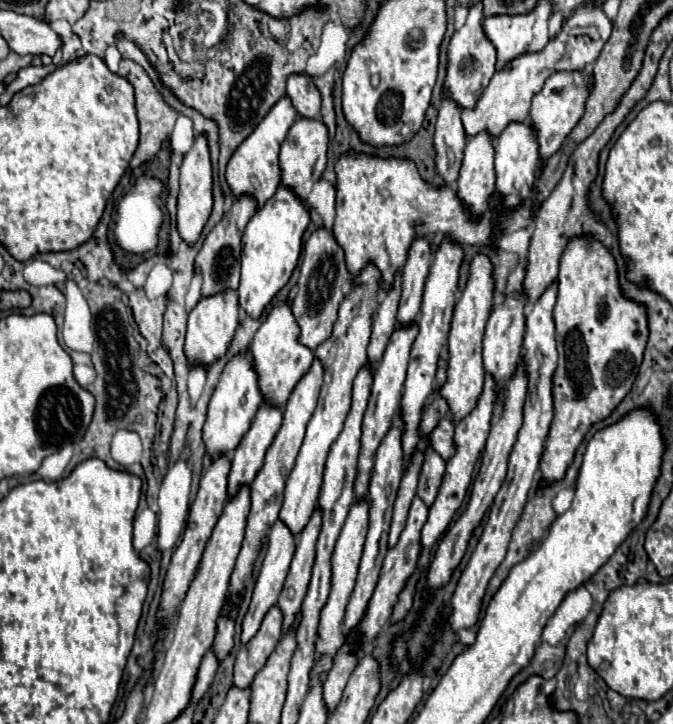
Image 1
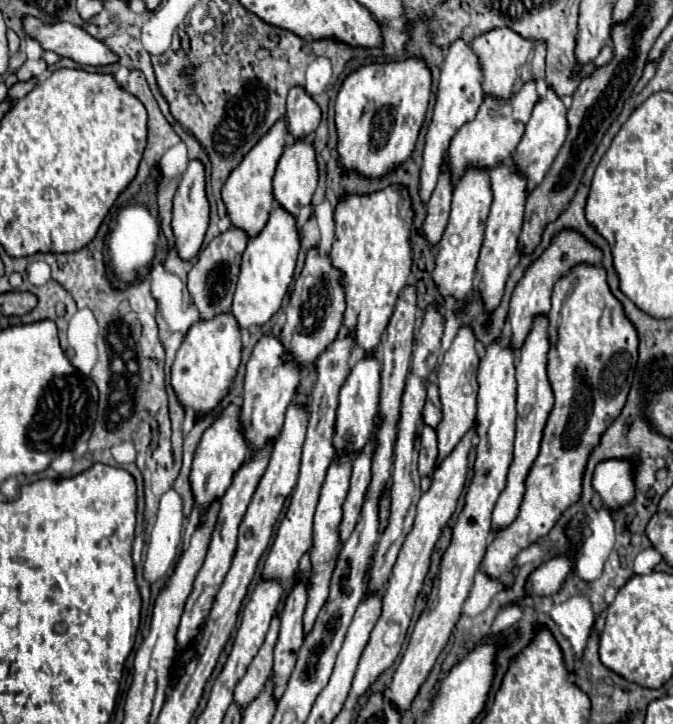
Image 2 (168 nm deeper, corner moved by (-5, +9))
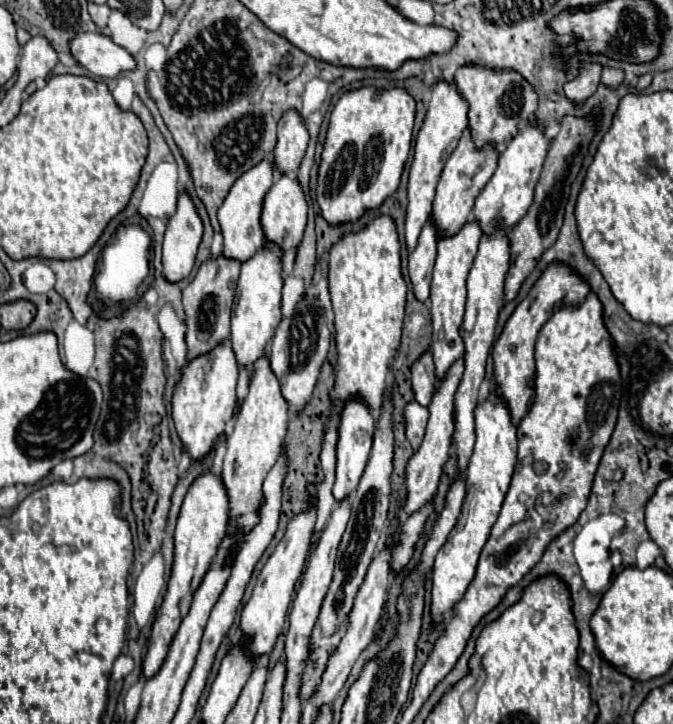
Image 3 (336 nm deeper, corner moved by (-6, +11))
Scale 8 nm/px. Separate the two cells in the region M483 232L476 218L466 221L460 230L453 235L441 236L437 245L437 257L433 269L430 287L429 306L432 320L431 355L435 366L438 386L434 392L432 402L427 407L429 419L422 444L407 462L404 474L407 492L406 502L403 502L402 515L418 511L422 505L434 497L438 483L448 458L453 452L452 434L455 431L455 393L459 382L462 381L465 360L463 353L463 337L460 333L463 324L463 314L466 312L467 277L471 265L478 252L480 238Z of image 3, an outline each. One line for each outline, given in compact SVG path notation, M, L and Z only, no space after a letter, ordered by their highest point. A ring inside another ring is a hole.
M476 218L466 221L453 235L441 236L437 245L437 257L430 287L429 306L432 320L431 355L437 382L445 376L454 361L463 357L465 345L460 333L463 314L466 312L467 277L478 252L483 232Z
M464 356L454 361L453 365L446 371L445 376L436 386L432 402L427 407L429 419L425 436L418 450L415 450L414 455L407 462L406 473L404 474L405 488L403 491L407 492L406 502L403 502L403 510L401 511L404 516L418 511L437 492L438 483L442 477L442 469L453 452L455 393L459 382L462 381L463 370L465 370Z

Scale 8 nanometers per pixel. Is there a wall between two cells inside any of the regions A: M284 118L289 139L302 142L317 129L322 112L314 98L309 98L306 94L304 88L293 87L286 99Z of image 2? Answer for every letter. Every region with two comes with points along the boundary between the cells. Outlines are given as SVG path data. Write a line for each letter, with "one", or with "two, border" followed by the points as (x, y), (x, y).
A: one

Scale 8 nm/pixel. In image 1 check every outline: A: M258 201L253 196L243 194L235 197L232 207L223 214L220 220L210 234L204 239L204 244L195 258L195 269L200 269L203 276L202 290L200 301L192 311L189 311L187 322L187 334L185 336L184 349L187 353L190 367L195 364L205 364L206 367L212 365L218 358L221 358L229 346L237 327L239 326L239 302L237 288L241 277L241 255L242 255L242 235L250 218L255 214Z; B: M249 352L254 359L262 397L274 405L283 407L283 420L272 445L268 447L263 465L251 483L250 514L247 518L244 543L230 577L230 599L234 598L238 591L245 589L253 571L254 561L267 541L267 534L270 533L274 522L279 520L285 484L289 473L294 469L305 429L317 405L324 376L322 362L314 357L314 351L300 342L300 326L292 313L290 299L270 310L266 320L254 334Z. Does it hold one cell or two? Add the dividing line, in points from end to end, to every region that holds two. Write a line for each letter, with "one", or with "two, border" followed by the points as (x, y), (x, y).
A: two, border (236, 291), (231, 287), (225, 287), (221, 291), (201, 297)
B: two, border (315, 357), (293, 386), (283, 407)

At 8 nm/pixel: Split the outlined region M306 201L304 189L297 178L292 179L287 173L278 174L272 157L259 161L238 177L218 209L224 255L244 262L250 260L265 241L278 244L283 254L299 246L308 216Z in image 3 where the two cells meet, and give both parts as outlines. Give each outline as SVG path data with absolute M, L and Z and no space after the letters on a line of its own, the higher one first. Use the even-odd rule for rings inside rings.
M267 156L265 160L259 161L253 168L238 177L229 193L226 194L217 212L221 233L224 237L223 253L226 257L239 259L241 262L250 260L250 257L256 254L265 243L260 215L263 209L263 197L275 182L276 175L278 172L274 160Z
M287 173L276 175L275 182L263 197L263 209L260 215L260 224L263 227L264 240L278 244L283 254L291 248L299 246L306 227L308 203L304 189L298 179L292 179Z

